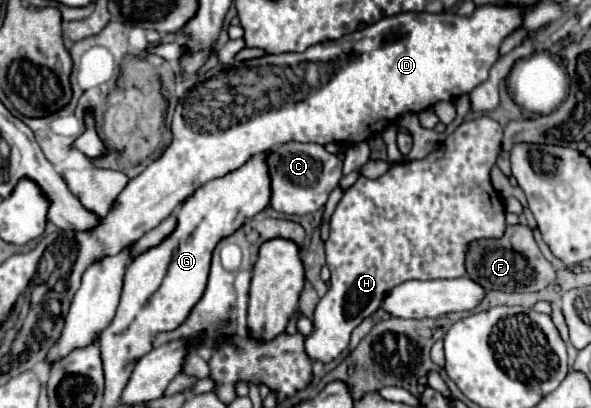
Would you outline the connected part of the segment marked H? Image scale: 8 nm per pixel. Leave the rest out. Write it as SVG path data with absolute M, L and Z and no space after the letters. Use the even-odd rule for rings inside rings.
M465 119L445 141L425 159L395 163L379 179L359 177L337 203L331 219L331 233L325 243L331 287L319 301L313 317L315 331L307 337L305 349L311 359L329 363L347 349L351 331L375 311L381 309L387 293L409 279L445 279L465 275L467 247L475 239L499 239L505 233L503 197L493 189L489 171L501 151L503 127L489 119Z

